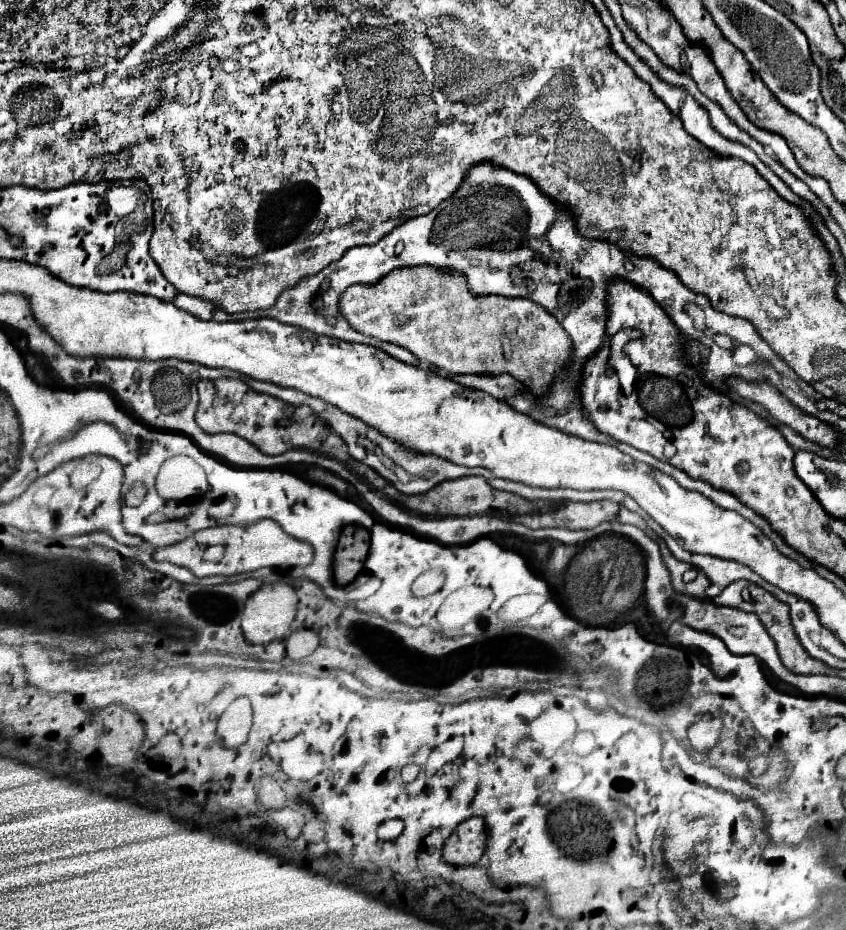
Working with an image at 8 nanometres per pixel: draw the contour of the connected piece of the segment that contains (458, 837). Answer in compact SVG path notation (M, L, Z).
M472 816L464 820L444 842L442 858L448 864L464 866L464 864L476 864L486 848L486 826L484 820L478 816Z

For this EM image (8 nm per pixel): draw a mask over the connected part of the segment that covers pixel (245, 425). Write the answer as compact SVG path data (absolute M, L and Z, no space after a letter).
M218 378L218 380L198 380L198 410L196 422L208 434L230 432L236 434L266 454L286 452L286 416L296 416L294 406L278 406L278 398L254 392L246 382L238 378Z

